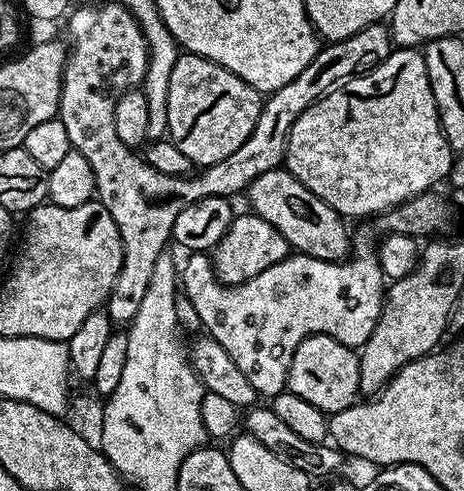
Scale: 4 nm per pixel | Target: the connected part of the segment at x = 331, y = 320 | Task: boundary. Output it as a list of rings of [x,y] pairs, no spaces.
[[[356,240],[353,245],[353,252],[346,259],[341,261],[326,261],[325,259],[317,259],[310,257],[304,253],[295,253],[288,255],[285,259],[281,259],[281,263],[273,263],[265,271],[261,271],[261,275],[257,275],[253,279],[249,279],[243,285],[224,285],[218,277],[215,276],[215,267],[212,258],[206,252],[195,251],[190,254],[191,257],[187,262],[181,265],[181,291],[189,297],[189,300],[197,309],[200,315],[203,329],[209,334],[214,341],[221,343],[221,347],[225,347],[225,351],[229,355],[229,359],[233,359],[233,363],[237,363],[241,375],[245,375],[245,379],[249,379],[249,383],[255,388],[256,394],[265,395],[264,398],[270,399],[276,397],[278,393],[287,389],[287,376],[289,375],[289,367],[293,363],[293,355],[295,348],[301,344],[307,337],[312,337],[318,333],[329,335],[333,339],[337,339],[337,343],[345,343],[353,350],[358,350],[369,339],[369,335],[373,335],[373,327],[377,327],[377,319],[383,314],[383,303],[385,300],[385,278],[383,269],[379,266],[379,255],[374,244],[370,245],[367,241]]]

